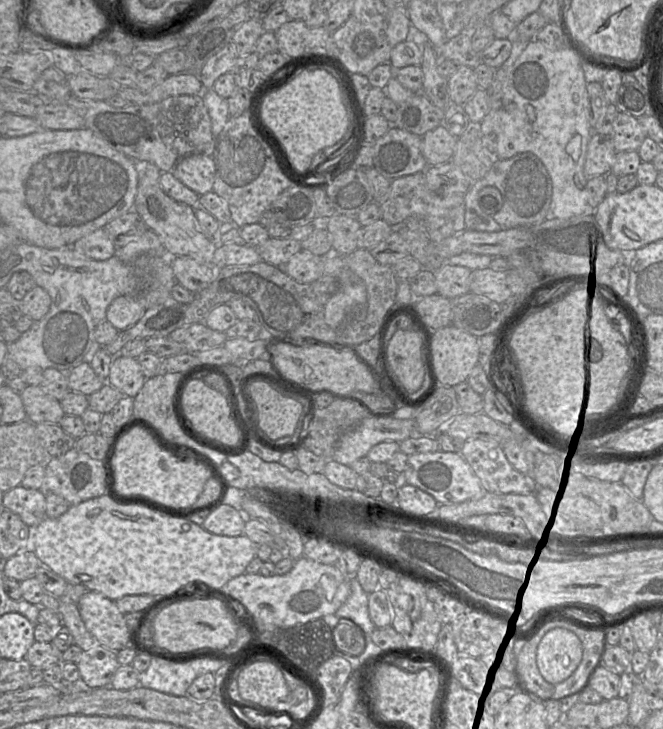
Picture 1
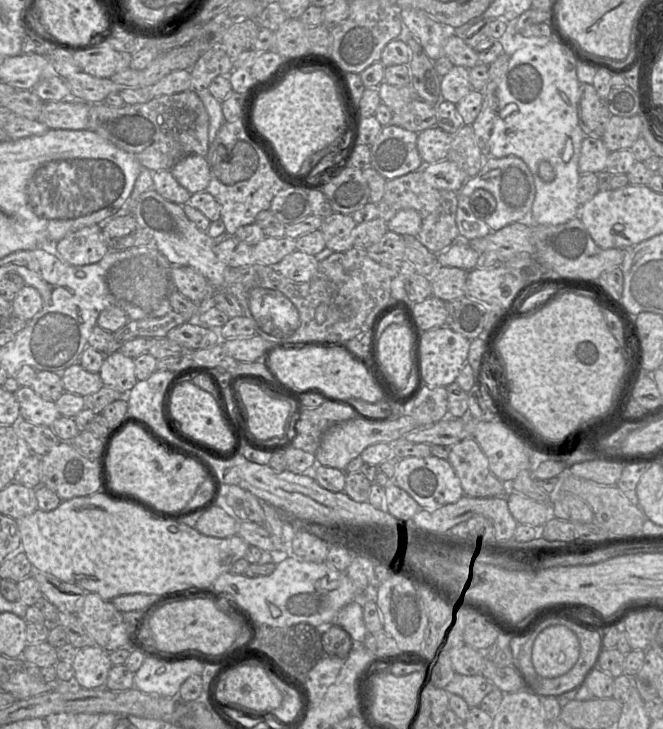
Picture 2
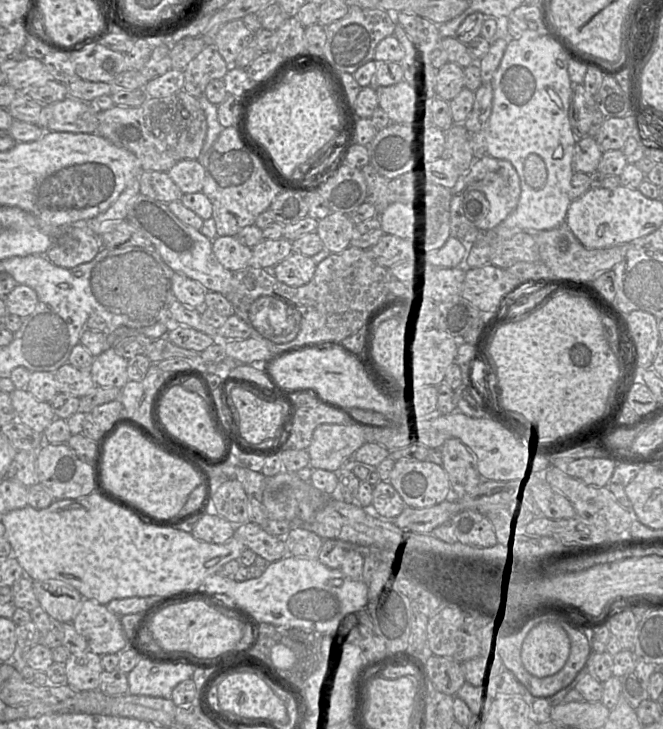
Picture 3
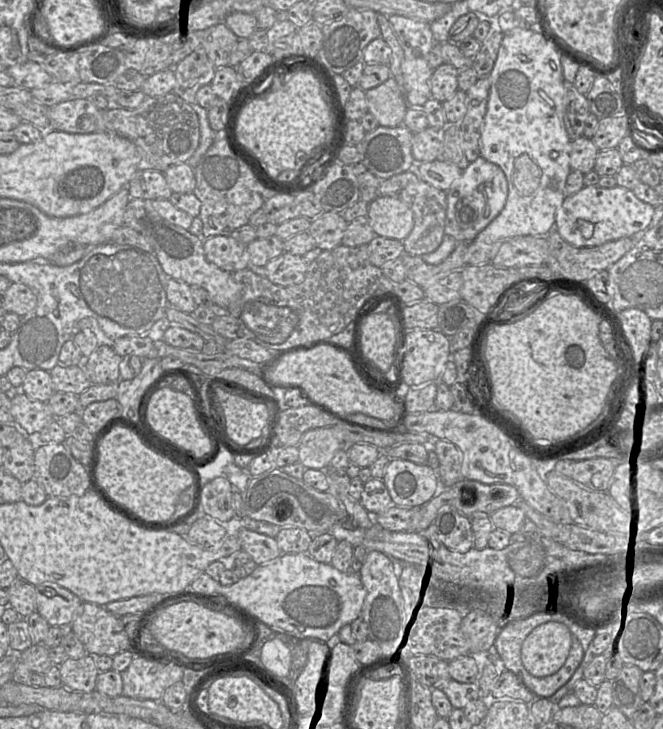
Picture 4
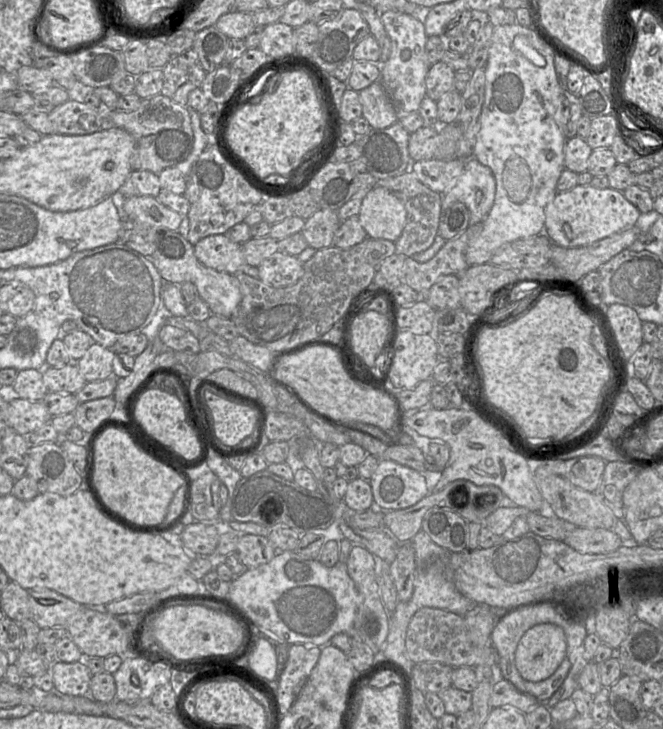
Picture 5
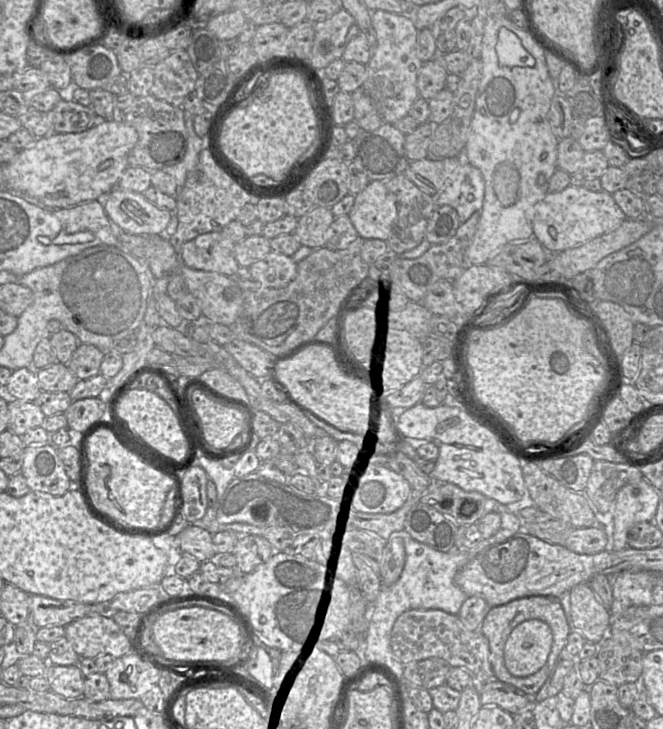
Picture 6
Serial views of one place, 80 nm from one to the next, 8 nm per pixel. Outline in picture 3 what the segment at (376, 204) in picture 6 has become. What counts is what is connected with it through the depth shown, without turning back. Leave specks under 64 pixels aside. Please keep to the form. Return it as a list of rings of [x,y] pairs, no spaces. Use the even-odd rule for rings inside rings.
[[[395,202],[378,212],[381,229],[402,239],[411,239],[419,230],[420,218],[408,204]]]

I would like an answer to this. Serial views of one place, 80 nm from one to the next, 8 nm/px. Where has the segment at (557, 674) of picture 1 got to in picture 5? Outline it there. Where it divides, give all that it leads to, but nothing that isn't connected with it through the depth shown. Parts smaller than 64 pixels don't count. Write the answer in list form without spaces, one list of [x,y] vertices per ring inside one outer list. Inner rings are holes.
[[[538,624],[521,637],[514,653],[520,675],[537,682],[549,678],[567,656],[564,630],[554,624]]]

